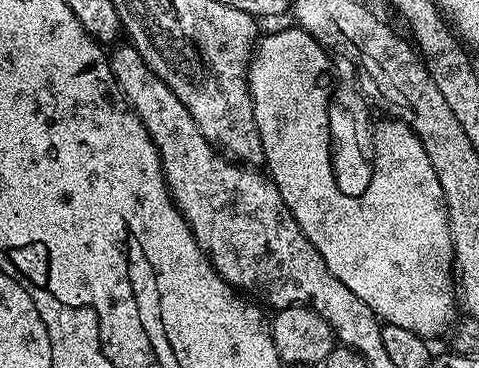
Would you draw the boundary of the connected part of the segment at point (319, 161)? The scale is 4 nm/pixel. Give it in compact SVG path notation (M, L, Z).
M296 26L281 28L278 32L271 33L270 36L262 35L258 39L253 59L249 61L247 67L249 69L249 93L255 110L255 126L259 126L259 138L263 142L264 167L267 169L267 175L279 190L279 194L283 194L283 202L287 202L287 210L291 210L295 222L299 222L299 230L307 234L311 246L315 246L323 262L327 262L327 270L335 274L335 278L339 278L339 282L343 282L343 286L347 286L347 290L351 290L355 298L363 298L363 302L371 306L378 320L395 326L404 326L406 330L411 330L411 334L419 334L426 338L441 335L444 337L458 323L459 292L455 287L455 265L453 243L449 233L449 215L445 209L443 186L439 186L439 178L435 178L435 166L431 166L431 158L427 158L427 150L423 150L423 142L419 142L416 134L402 120L385 118L385 128L377 132L377 177L373 180L373 188L369 188L369 196L365 196L365 200L345 200L345 196L337 196L337 188L333 188L333 176L329 176L329 152L325 152L325 119L331 110L329 102L331 88L328 88L329 59L331 56L327 49L318 40L311 38L311 34L307 34L302 28Z

